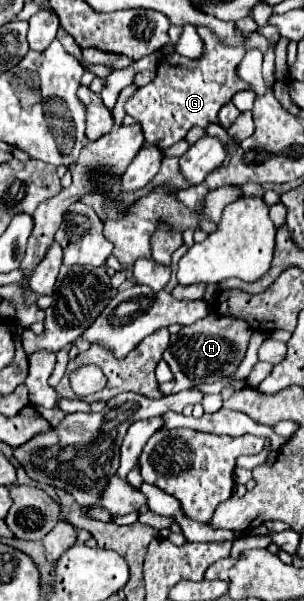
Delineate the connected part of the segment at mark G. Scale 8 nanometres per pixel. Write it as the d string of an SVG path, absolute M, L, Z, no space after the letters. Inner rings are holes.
M198 26L196 32L204 42L202 58L192 60L178 53L164 56L158 64L158 74L154 82L138 88L124 106L126 114L140 120L146 142L158 144L160 150L166 150L172 144L184 140L186 132L194 126L206 130L208 124L220 124L218 110L226 102L230 102L236 92L252 90L252 86L240 80L236 74L236 66L244 56L244 48L224 46L224 42L220 42L220 38L216 38L216 34L208 30L208 26Z

